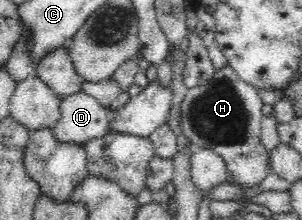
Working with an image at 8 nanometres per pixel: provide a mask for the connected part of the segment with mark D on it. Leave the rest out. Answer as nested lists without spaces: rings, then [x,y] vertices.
[[[78,91],[62,98],[60,119],[51,129],[58,141],[85,144],[94,137],[104,137],[111,129],[111,115],[86,92]]]

